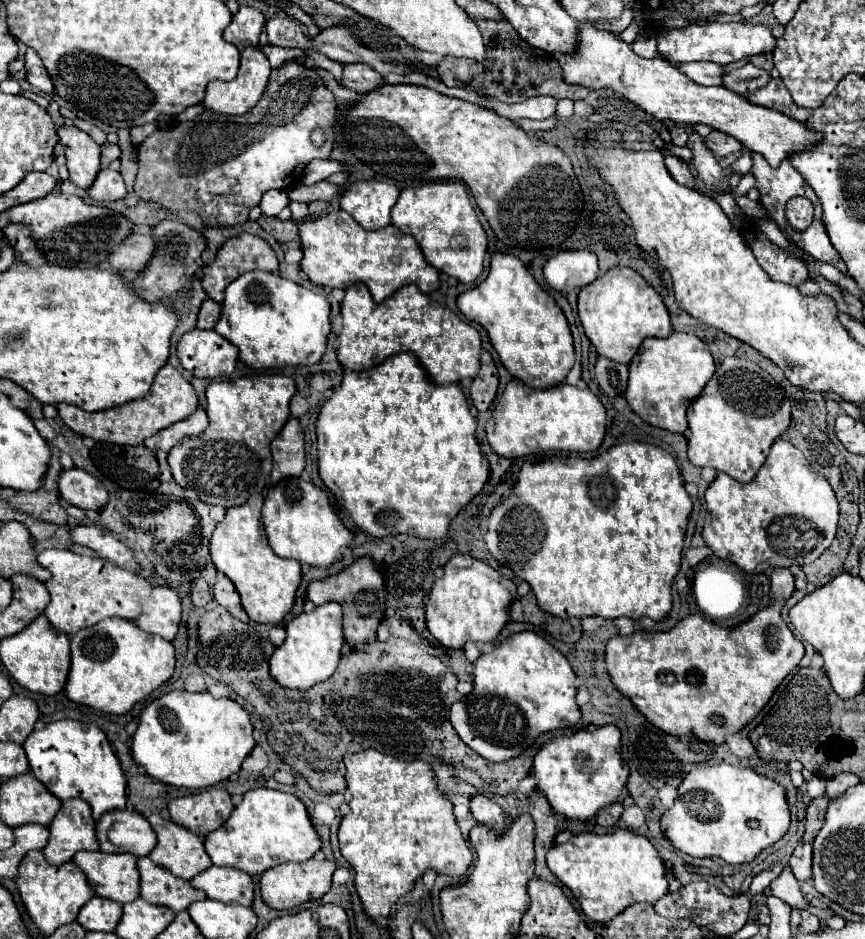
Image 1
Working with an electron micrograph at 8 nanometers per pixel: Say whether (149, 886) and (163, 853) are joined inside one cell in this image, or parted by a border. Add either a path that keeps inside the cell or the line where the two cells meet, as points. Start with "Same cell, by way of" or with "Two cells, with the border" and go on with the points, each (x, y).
Two cells, with the border (148, 856), (156, 866), (165, 868), (174, 876), (178, 876), (178, 878), (190, 881)

